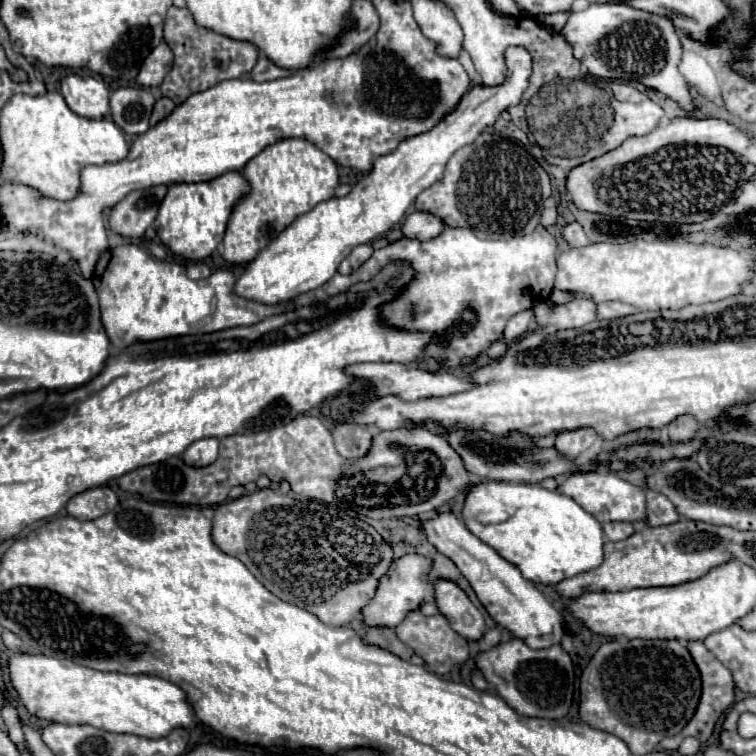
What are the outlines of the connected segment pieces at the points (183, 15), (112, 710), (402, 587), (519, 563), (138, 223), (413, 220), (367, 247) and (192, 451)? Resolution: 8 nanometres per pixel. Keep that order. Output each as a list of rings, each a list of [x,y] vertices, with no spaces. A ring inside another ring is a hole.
[[[171,6],[165,20],[165,42],[175,54],[175,62],[171,72],[165,76],[161,84],[163,96],[171,98],[175,104],[181,104],[197,90],[207,90],[223,80],[231,78],[243,78],[247,74],[247,66],[257,62],[257,48],[249,42],[237,42],[233,38],[221,36],[217,32],[211,32],[207,28],[201,28],[195,24],[191,12],[187,8]],[[191,80],[199,80],[197,88],[191,86]]]
[[[27,652],[11,654],[7,666],[11,686],[17,690],[29,714],[49,722],[91,724],[107,732],[145,738],[163,738],[177,726],[193,726],[193,708],[187,704],[185,692],[157,676],[99,672],[93,668],[83,668],[71,660]]]
[[[407,554],[403,558],[393,560],[391,568],[379,580],[379,588],[375,590],[375,596],[369,600],[369,604],[363,608],[363,620],[367,626],[387,626],[395,628],[409,612],[417,610],[423,602],[433,600],[433,586],[423,580],[423,574],[427,574],[431,568],[431,560],[419,554]]]
[[[481,482],[473,484],[465,496],[463,520],[471,534],[481,542],[495,548],[507,562],[515,564],[521,574],[535,584],[557,584],[579,572],[597,568],[603,562],[603,528],[585,512],[573,498],[551,492],[537,484],[511,484],[511,482]]]
[[[167,186],[135,190],[125,196],[109,214],[109,230],[123,238],[141,238],[153,224]]]
[[[411,212],[403,226],[401,226],[401,232],[405,238],[415,238],[415,240],[431,240],[435,236],[441,234],[441,230],[445,228],[445,224],[433,216],[433,214],[427,214],[427,212]]]
[[[359,244],[351,250],[351,254],[341,262],[339,266],[339,274],[351,274],[353,270],[357,270],[369,256],[373,254],[371,244]]]
[[[217,438],[197,440],[183,452],[183,460],[187,464],[191,464],[191,466],[213,464],[217,460],[217,448],[219,448],[219,440]]]

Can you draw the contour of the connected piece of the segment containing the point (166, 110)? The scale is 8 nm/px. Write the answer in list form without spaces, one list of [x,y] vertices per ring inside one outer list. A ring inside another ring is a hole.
[[[159,98],[157,102],[155,102],[155,108],[153,108],[153,114],[151,114],[151,126],[155,126],[159,120],[163,120],[165,116],[169,116],[171,112],[173,112],[173,108],[175,108],[175,104],[171,102],[171,100],[167,100],[167,98]]]

